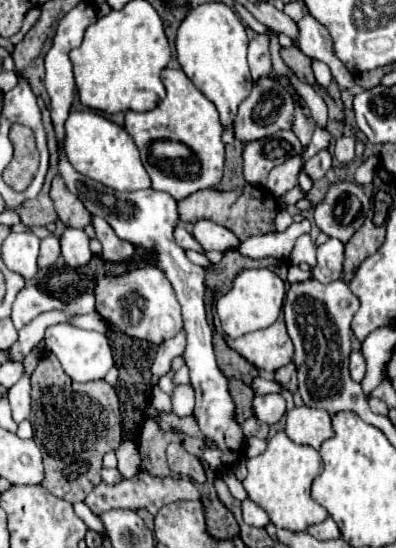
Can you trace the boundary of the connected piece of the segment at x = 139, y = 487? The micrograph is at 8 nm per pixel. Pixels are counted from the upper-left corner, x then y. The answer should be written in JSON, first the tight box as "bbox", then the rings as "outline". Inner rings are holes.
{"bbox":[85,471,199,515],"outline":[[[139,471],[135,477],[131,479],[123,479],[117,485],[107,485],[107,483],[99,483],[85,499],[87,507],[99,515],[103,511],[109,509],[147,509],[151,515],[157,515],[157,511],[173,501],[185,501],[185,499],[199,499],[199,489],[195,487],[193,481],[189,479],[175,479],[175,477],[151,477],[149,473]]]}

